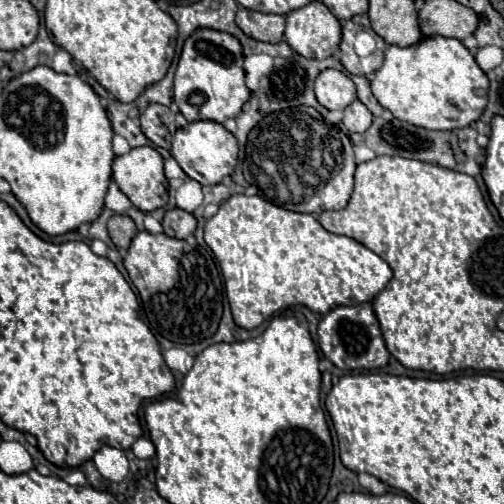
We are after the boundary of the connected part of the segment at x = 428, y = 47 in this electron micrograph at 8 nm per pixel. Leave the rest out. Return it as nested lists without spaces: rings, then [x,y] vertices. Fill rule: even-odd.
[[[425,37],[417,47],[389,45],[385,61],[371,81],[373,95],[397,119],[425,129],[459,129],[475,123],[487,105],[489,79],[471,51],[451,37]]]

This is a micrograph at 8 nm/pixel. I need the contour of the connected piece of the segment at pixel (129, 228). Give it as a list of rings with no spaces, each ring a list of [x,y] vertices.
[[[113,215],[113,217],[109,219],[107,227],[109,227],[111,241],[117,245],[117,249],[121,249],[121,251],[129,249],[131,239],[133,239],[135,233],[137,233],[137,227],[135,227],[133,219],[127,217],[127,215]]]

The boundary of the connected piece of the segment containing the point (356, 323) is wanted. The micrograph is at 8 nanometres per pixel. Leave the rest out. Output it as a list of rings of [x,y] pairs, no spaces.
[[[371,303],[331,309],[319,321],[319,347],[323,355],[343,371],[379,369],[379,367],[385,367],[389,361],[389,351],[385,347],[381,327],[373,313]]]

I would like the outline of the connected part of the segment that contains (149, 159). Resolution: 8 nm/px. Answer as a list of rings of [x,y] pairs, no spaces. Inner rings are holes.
[[[149,145],[135,147],[127,155],[115,157],[113,181],[119,185],[119,189],[123,189],[123,193],[127,193],[127,197],[131,197],[131,203],[145,213],[167,205],[169,191],[167,191],[167,177],[163,173],[163,157],[157,153],[157,149]]]

